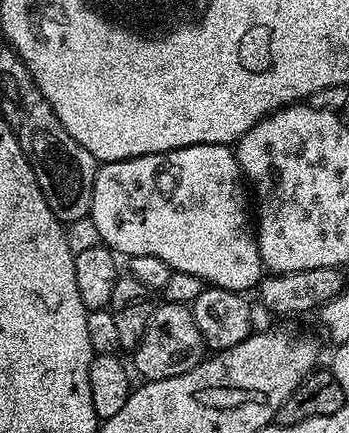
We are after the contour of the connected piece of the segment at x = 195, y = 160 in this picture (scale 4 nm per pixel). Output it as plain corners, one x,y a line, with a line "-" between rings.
230,145
186,146
163,154
146,154
126,162
105,162
95,171
89,222
95,225
102,245
116,255
153,256
172,270
189,272
205,284
226,290
254,291
265,274
253,218
247,215
249,194
241,181
239,161

